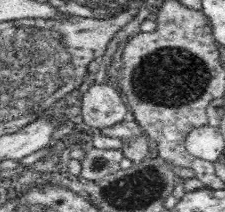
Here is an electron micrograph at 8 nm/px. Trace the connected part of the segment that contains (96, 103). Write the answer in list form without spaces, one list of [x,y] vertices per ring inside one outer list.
[[[106,83],[93,84],[82,95],[82,120],[90,130],[100,130],[128,119],[129,107],[120,94]]]

